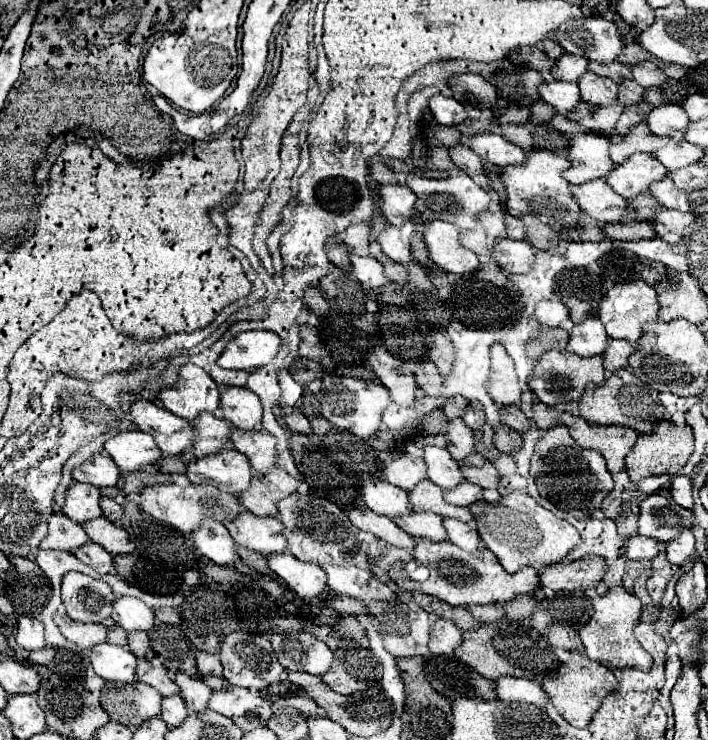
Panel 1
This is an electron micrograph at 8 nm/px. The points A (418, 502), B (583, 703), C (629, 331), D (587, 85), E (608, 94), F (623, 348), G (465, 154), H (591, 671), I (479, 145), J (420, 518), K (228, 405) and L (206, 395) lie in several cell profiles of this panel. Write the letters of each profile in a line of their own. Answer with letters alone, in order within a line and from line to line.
A
B H
C
D E
F
G
I
J
K
L

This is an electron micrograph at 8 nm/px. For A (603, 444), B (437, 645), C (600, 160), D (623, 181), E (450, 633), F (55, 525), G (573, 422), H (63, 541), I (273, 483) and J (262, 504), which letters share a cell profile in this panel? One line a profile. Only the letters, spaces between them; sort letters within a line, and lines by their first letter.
A G
B E
C
D
F H
I J

